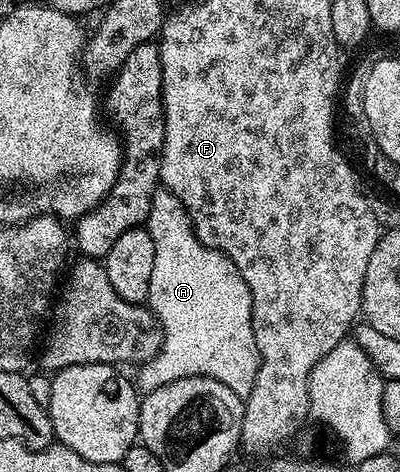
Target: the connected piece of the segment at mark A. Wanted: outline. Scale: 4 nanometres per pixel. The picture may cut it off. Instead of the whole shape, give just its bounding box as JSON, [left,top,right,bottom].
[136,187,259,397]

